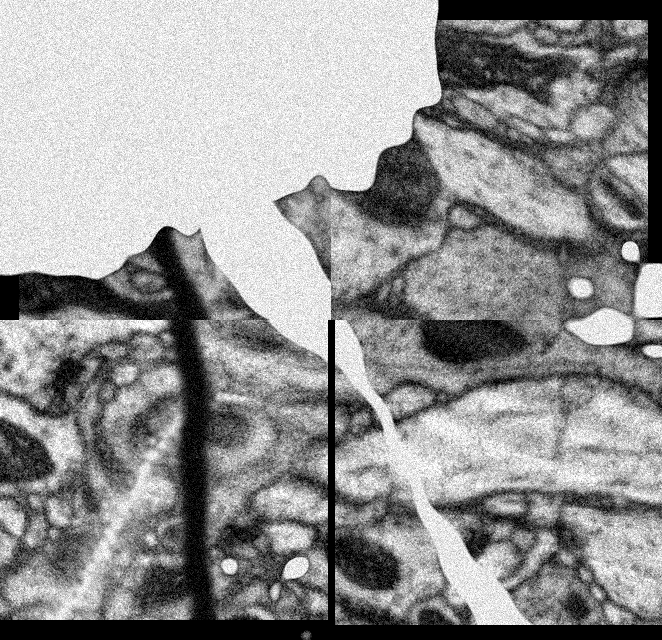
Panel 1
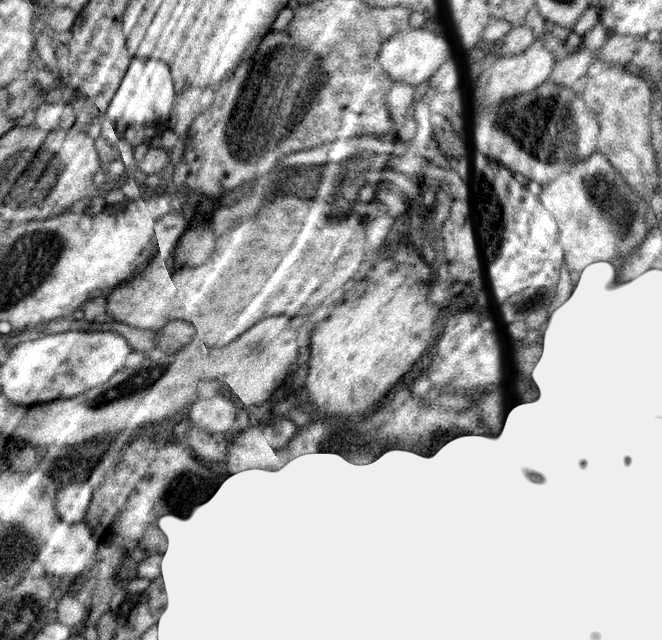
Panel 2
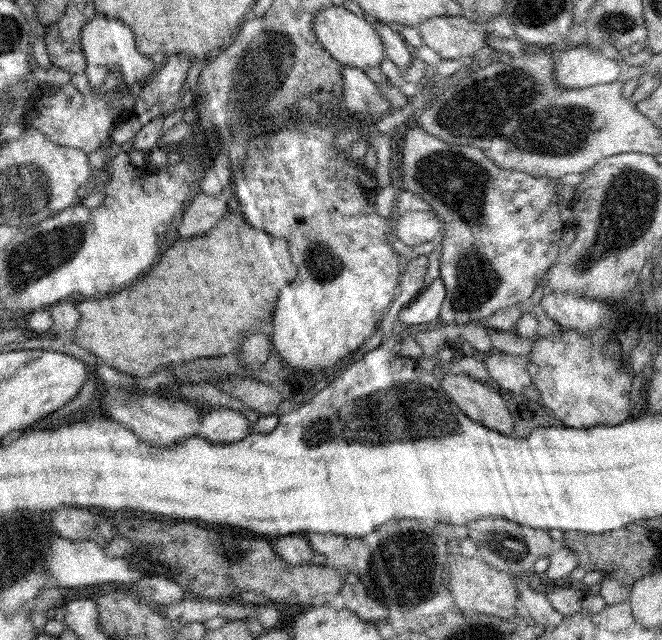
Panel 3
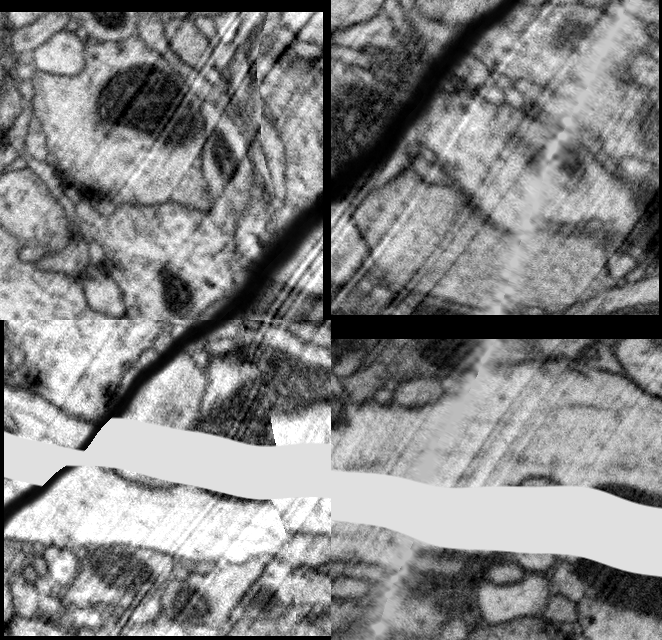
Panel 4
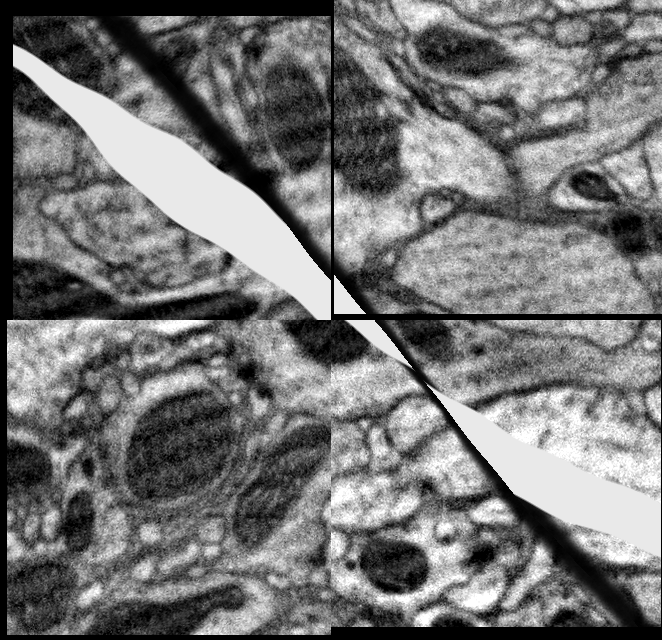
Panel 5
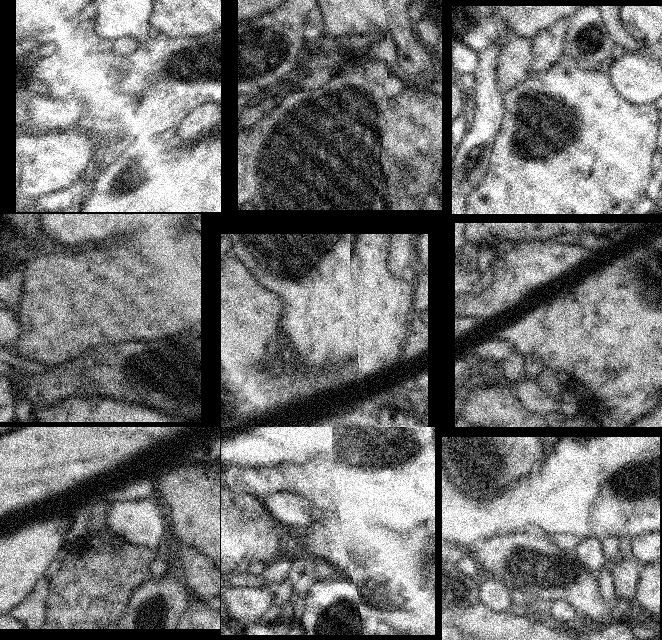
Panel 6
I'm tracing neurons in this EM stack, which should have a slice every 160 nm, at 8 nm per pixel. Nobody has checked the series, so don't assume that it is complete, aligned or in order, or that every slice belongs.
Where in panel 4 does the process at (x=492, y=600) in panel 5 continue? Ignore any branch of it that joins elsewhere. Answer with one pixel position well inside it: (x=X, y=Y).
(x=498, y=604)

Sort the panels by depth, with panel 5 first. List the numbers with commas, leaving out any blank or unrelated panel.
5, 1, 6, 4, 3, 2

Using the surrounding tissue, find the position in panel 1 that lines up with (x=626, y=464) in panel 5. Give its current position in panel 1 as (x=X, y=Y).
(x=651, y=450)

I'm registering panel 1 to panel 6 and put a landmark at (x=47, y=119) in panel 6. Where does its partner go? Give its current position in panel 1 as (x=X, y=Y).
(x=637, y=133)

